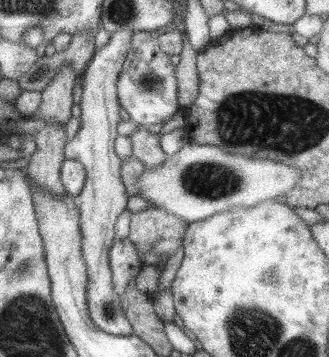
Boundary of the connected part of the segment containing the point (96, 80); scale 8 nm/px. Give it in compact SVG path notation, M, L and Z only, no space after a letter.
M120 30L112 34L110 41L97 49L85 67L84 74L79 80L83 93L78 105L80 129L64 146L64 159L79 162L87 171L84 187L77 197L77 206L81 211L82 251L89 277L86 285L88 311L92 321L100 329L114 335L125 336L134 334L134 330L123 310L121 297L112 286L108 252L116 238L115 225L119 215L127 207L132 207L122 179L122 160L115 153L115 139L119 137L116 127L122 120L117 95L118 76L132 48L133 33L130 30Z

